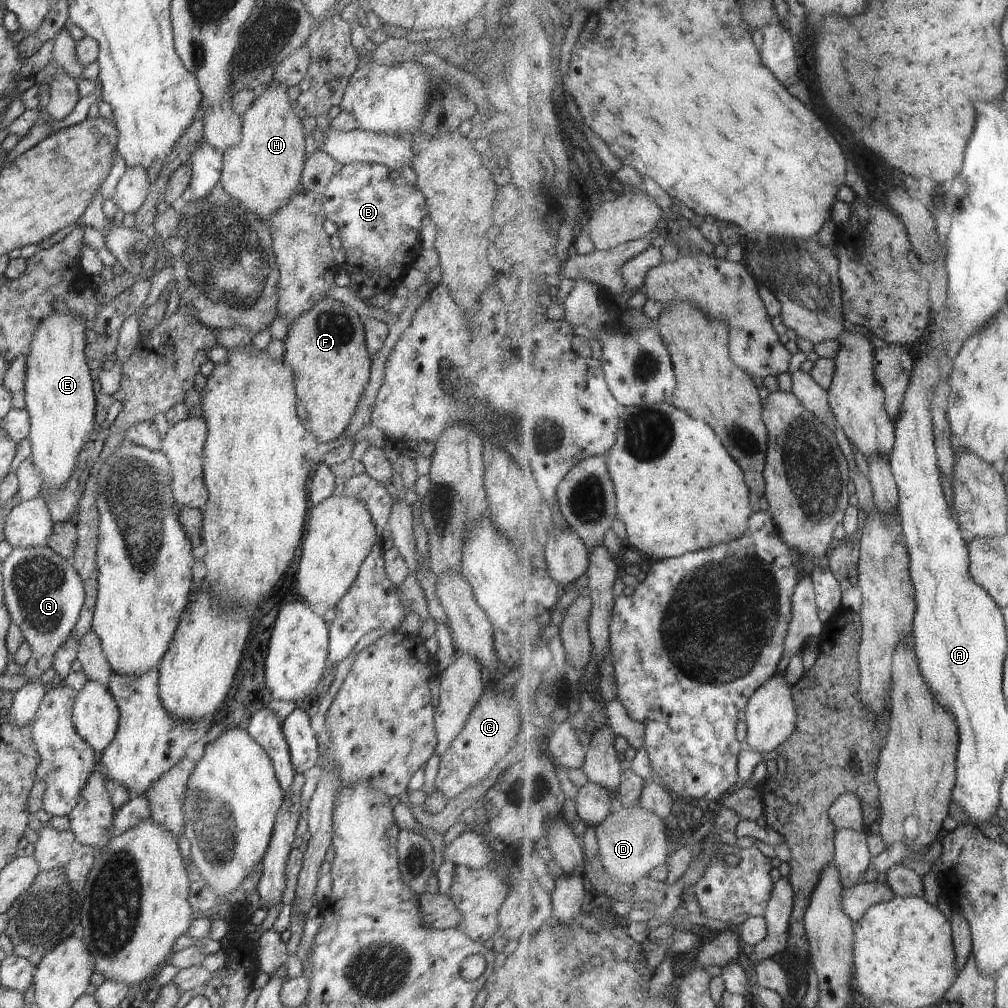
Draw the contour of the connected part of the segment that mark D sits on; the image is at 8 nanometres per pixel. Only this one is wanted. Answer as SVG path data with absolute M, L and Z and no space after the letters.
M619 807L608 820L596 830L602 861L612 877L633 881L648 877L660 866L668 864L671 857L666 822L655 812L638 807Z

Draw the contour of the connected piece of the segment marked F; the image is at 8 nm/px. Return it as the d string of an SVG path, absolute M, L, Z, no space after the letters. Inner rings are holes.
M320 299L310 310L296 317L288 328L285 348L281 352L283 361L292 369L295 376L295 389L298 401L306 407L310 432L316 440L326 443L343 434L356 410L359 398L369 381L371 357L366 343L363 318L337 299Z

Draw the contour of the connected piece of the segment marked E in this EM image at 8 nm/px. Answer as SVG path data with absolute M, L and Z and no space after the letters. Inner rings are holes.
M60 311L44 317L35 328L30 341L30 350L26 356L26 380L24 380L25 409L30 415L30 432L28 440L31 442L31 457L38 472L41 472L43 486L49 489L61 487L70 478L75 469L75 462L83 446L94 440L94 415L96 399L92 383L94 372L88 367L84 359L84 348L90 339L84 328L84 323L78 317Z

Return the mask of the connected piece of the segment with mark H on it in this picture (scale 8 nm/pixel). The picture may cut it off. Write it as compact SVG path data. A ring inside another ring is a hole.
M268 85L261 92L256 92L256 98L241 116L240 142L223 152L220 186L235 201L255 212L266 223L269 222L269 216L291 197L300 184L304 161L307 159L302 121L296 116L292 103L288 101L287 88L286 85Z

